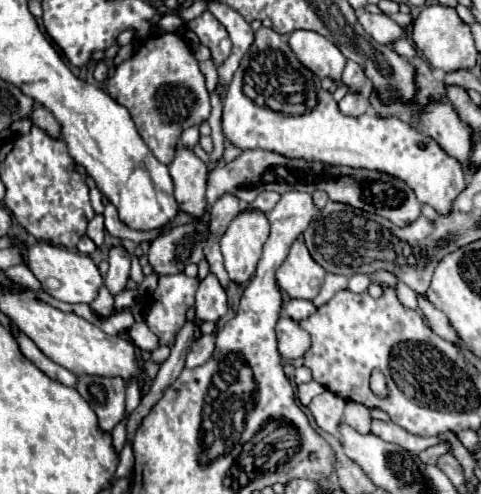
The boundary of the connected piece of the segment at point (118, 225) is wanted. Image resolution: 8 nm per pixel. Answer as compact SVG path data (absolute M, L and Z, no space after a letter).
M110 202L106 204L104 218L106 218L104 226L106 226L106 230L108 230L112 236L116 236L116 238L120 238L120 240L132 240L132 242L136 242L136 244L140 244L140 242L152 242L158 234L164 232L164 226L158 228L158 230L146 230L146 232L138 232L138 230L128 228L128 226L118 218L118 212L116 212L116 208L114 208Z

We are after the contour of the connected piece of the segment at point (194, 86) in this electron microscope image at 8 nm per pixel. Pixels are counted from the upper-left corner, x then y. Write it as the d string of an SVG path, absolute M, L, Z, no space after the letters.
M160 34L146 40L132 58L114 68L106 88L118 104L128 108L138 134L162 164L172 162L182 130L210 116L204 76L190 46L178 34Z

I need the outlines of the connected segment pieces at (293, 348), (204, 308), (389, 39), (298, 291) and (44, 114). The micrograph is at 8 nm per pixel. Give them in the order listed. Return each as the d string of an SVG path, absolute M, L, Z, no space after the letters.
M286 314L276 324L278 334L278 350L282 358L300 358L310 348L310 334L298 326Z
M210 272L200 282L200 288L198 288L198 294L196 294L196 316L202 322L208 322L208 320L216 322L226 314L226 310L228 310L226 292L220 286L218 278Z
M358 10L356 16L358 16L358 22L362 24L362 28L364 28L378 44L392 46L396 40L400 40L400 38L406 36L406 28L402 28L400 24L396 24L390 16L382 14L382 12L372 14L372 12L366 12L366 10Z
M304 238L292 244L286 262L276 272L280 288L290 294L290 298L314 300L324 282L326 270L310 256Z
M36 106L36 110L32 112L30 118L32 118L34 126L42 128L48 136L52 136L52 138L60 138L60 136L62 136L62 134L60 134L60 124L58 124L58 120L54 118L54 114L52 114L48 108Z

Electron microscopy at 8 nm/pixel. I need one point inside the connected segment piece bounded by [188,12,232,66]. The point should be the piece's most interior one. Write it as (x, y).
(211, 33)

